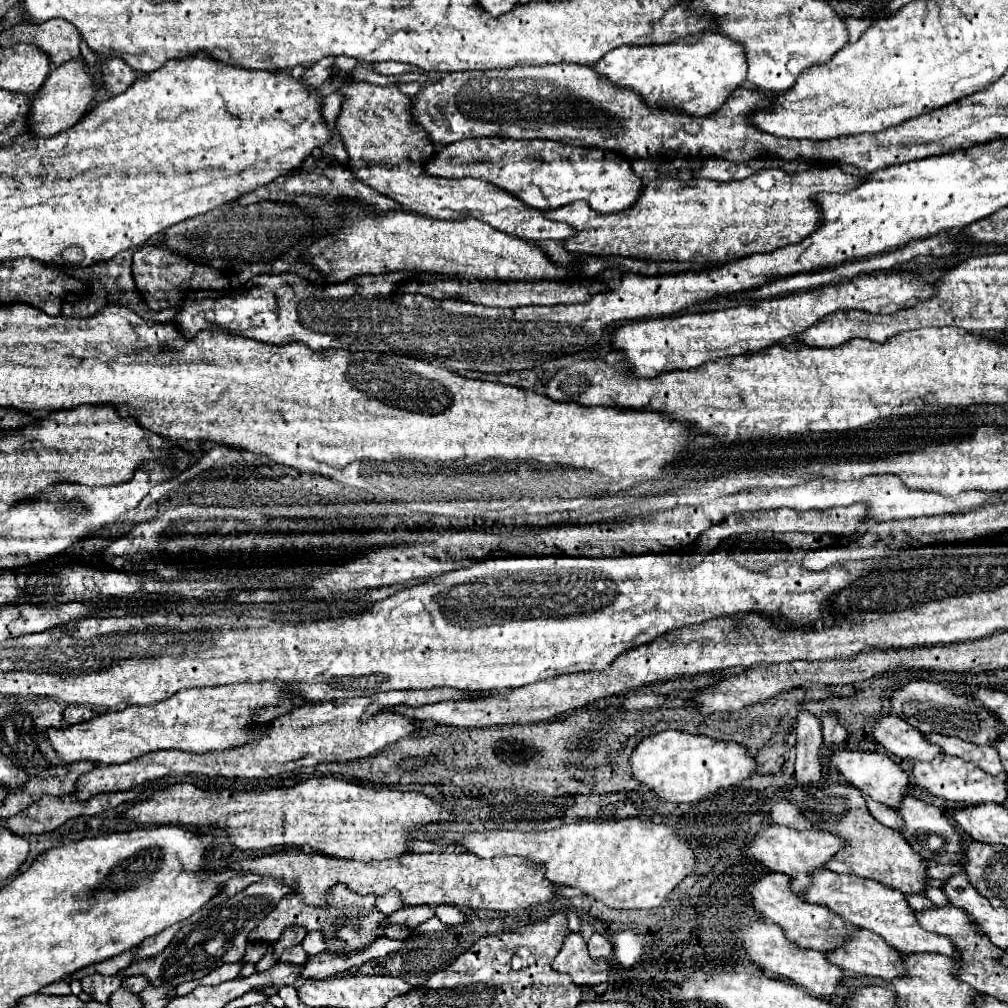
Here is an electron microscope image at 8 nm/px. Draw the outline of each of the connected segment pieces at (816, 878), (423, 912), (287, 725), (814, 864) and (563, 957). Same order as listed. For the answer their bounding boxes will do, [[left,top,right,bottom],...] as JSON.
[[800,868,958,958],[384,906,434,928],[74,690,466,802],[742,826,842,892],[552,932,610,986]]

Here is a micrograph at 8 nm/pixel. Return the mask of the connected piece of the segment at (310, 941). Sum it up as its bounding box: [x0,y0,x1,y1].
[302,932,328,956]

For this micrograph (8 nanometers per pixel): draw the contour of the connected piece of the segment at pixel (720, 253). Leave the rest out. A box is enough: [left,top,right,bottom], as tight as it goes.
[548,168,824,262]

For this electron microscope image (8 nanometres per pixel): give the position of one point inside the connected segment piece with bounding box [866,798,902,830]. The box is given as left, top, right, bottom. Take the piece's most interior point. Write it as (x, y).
(885, 814)

